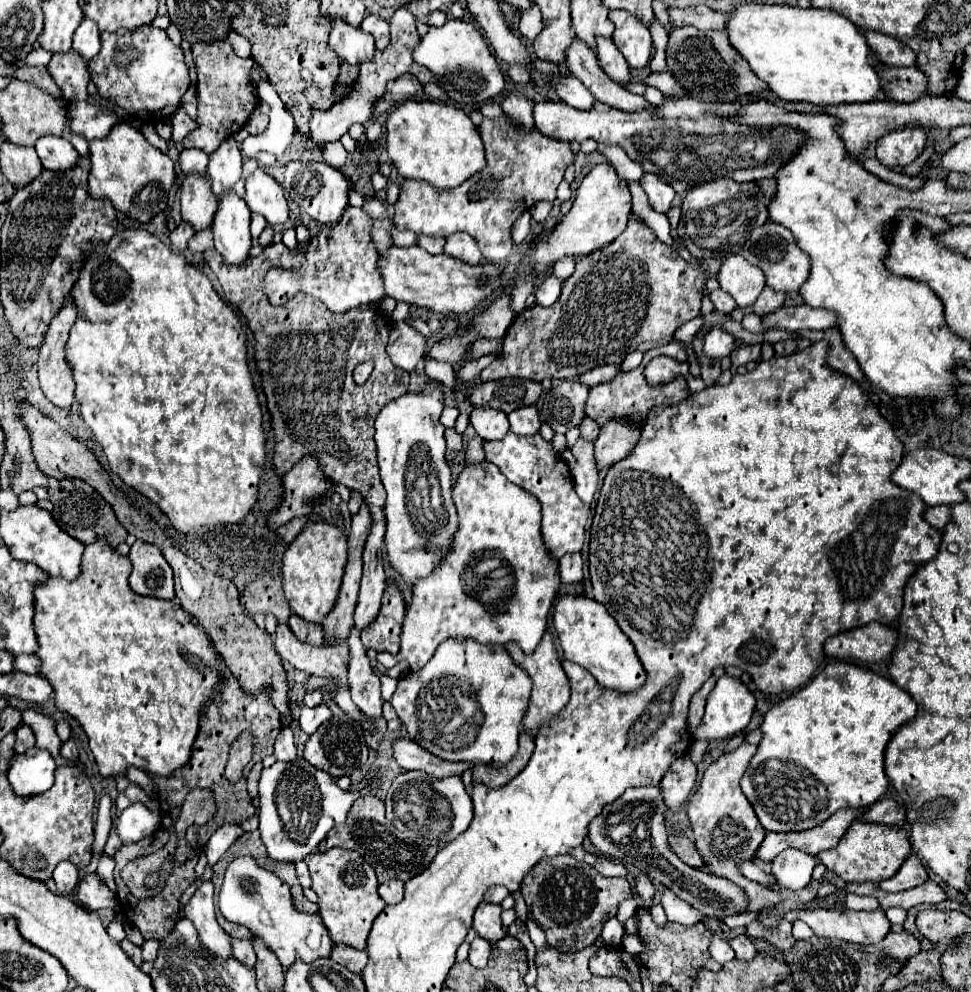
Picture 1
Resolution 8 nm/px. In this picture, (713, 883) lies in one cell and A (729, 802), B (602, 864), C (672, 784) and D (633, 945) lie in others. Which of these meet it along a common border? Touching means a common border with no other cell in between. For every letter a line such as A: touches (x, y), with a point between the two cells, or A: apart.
A: touches (735, 883)
B: touches (617, 860)
C: touches (662, 797)
D: apart

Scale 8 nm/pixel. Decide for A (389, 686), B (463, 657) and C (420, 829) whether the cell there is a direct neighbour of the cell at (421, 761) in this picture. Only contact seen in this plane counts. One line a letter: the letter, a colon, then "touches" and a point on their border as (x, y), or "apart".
A: apart
B: touches (437, 755)
C: touches (432, 774)

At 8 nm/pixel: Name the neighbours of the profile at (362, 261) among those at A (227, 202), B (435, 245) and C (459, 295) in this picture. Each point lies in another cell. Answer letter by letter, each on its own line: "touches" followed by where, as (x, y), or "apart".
A: apart
B: apart
C: touches (381, 275)

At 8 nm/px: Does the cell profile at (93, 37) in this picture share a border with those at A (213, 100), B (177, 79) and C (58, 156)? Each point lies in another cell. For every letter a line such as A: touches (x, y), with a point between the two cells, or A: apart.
A: apart
B: touches (100, 48)
C: apart

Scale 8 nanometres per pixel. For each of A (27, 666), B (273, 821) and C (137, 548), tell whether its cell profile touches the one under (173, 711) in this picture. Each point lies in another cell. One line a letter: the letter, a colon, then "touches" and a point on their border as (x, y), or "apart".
A: touches (41, 662)
B: apart
C: touches (139, 593)

